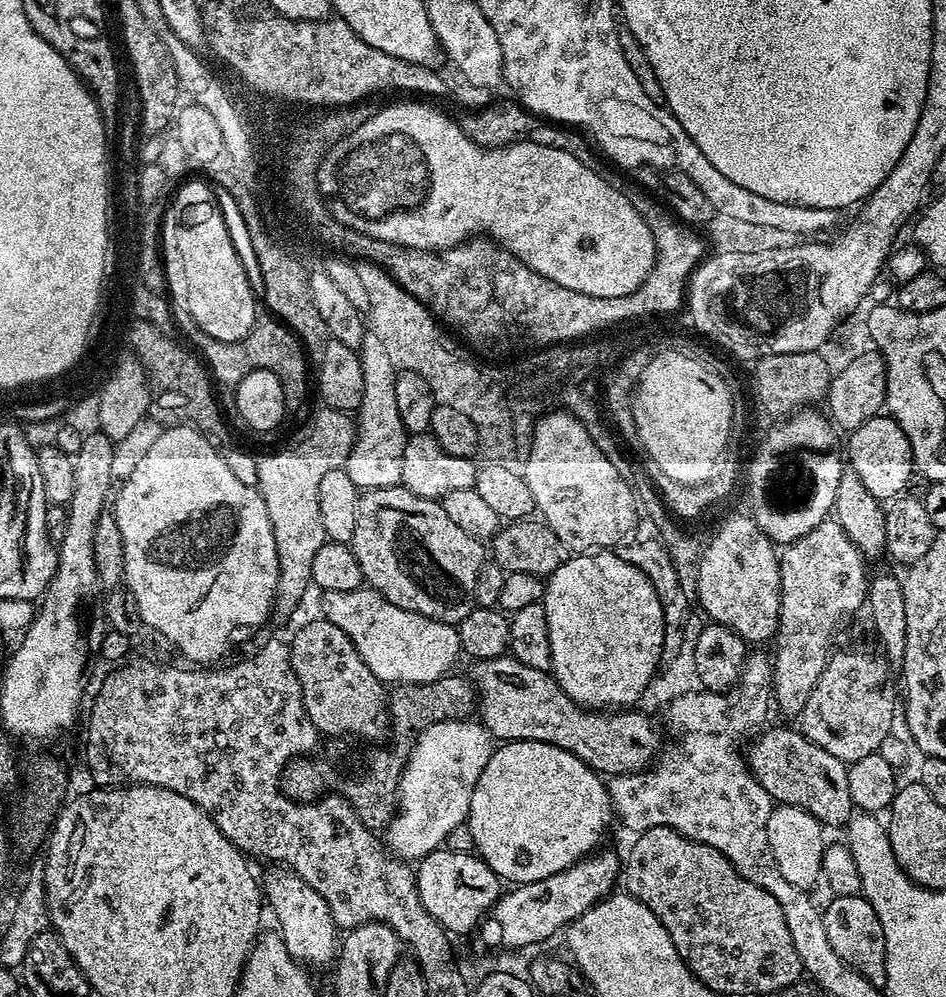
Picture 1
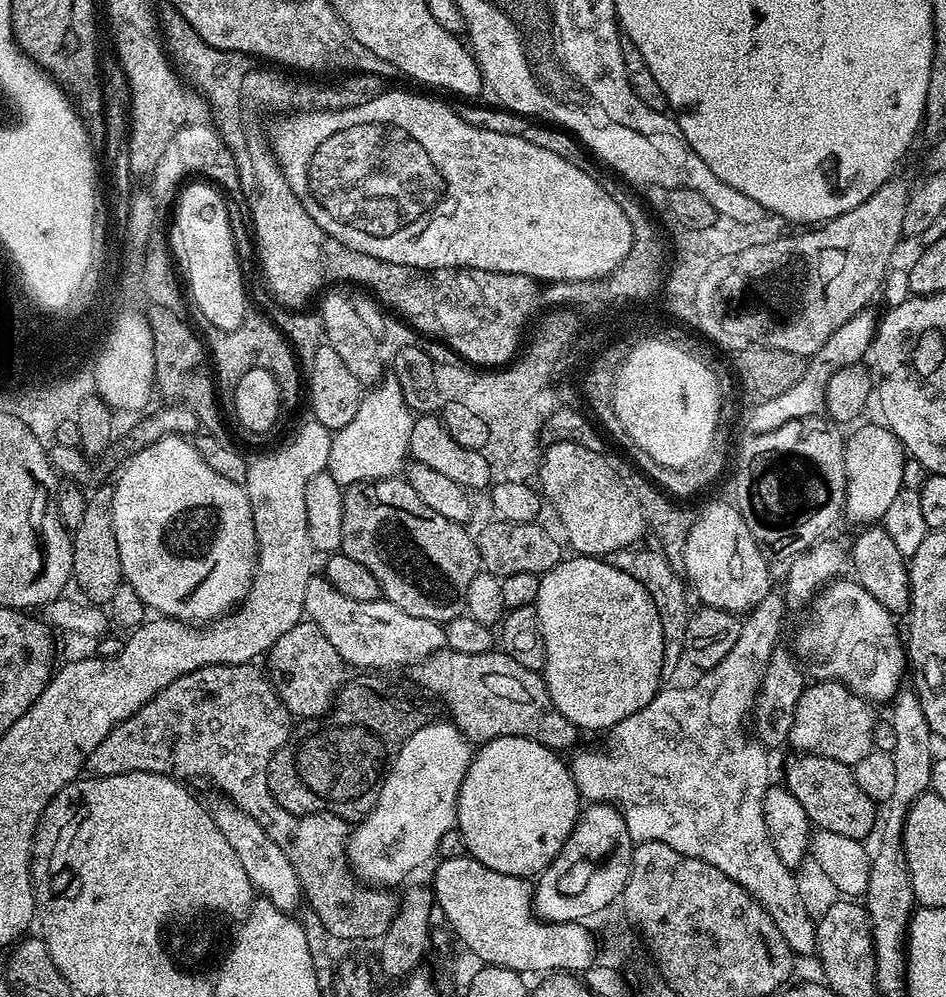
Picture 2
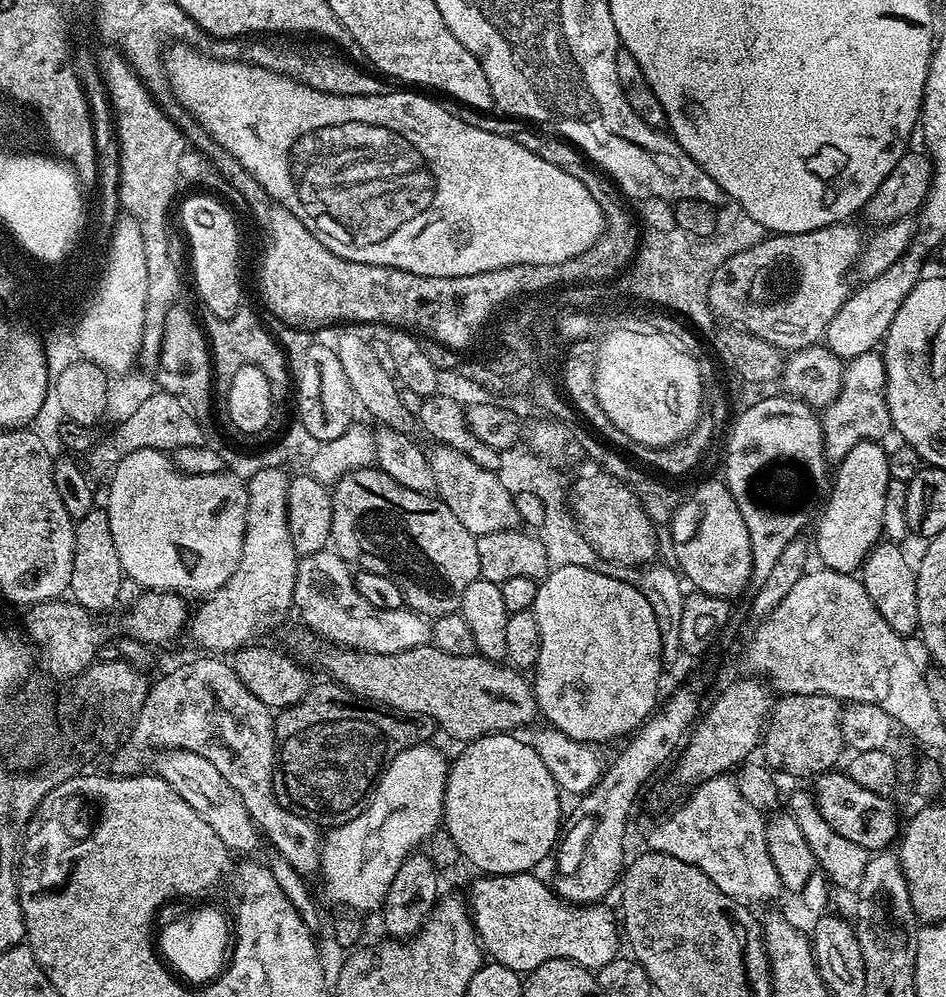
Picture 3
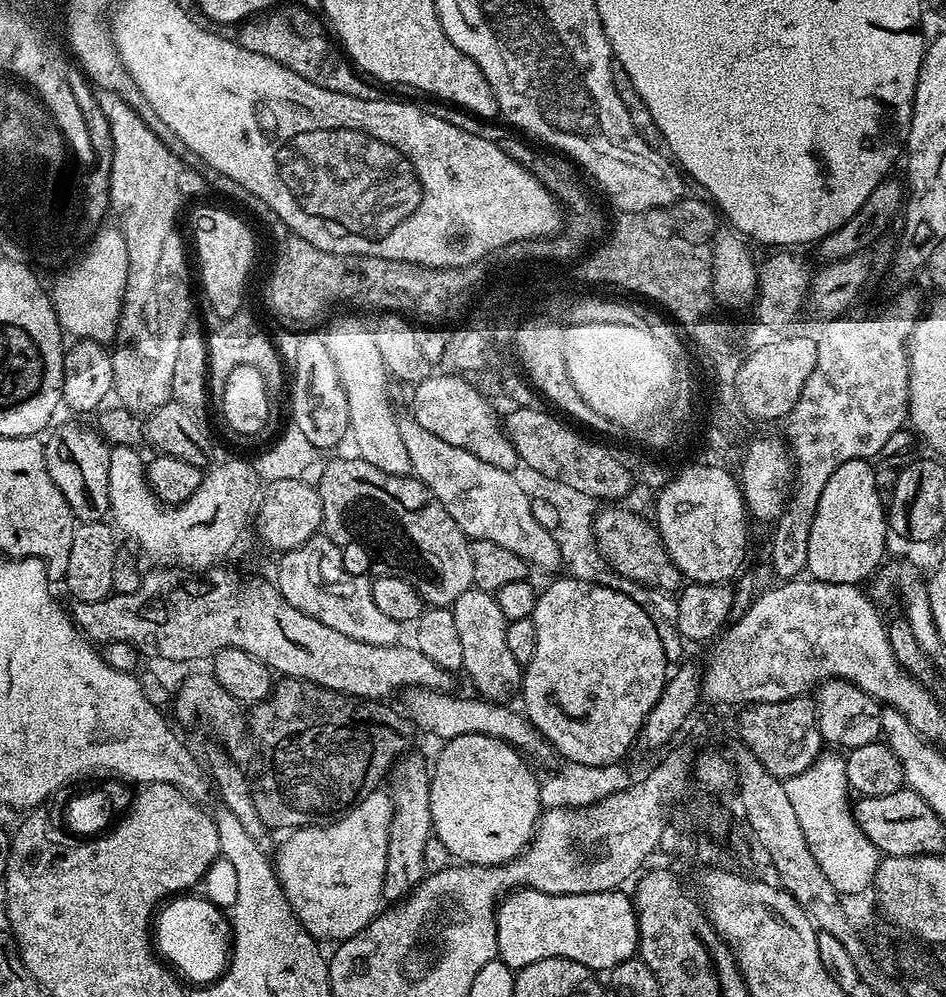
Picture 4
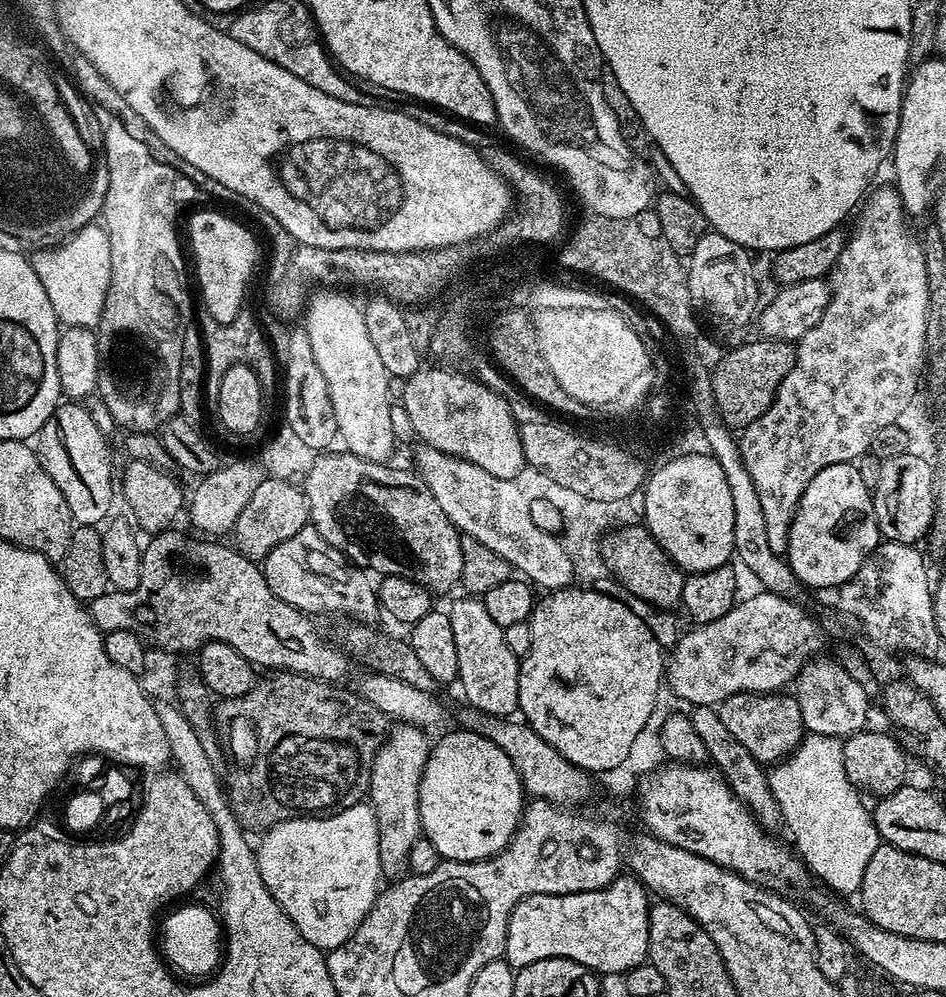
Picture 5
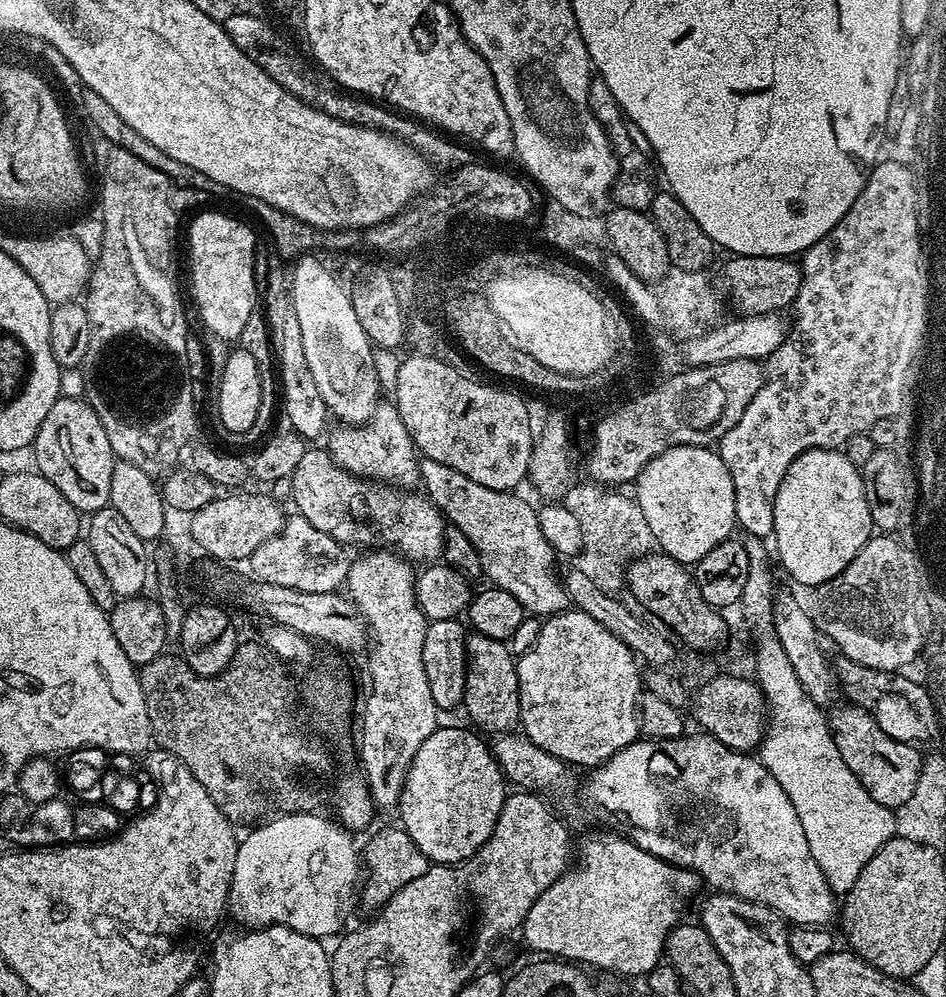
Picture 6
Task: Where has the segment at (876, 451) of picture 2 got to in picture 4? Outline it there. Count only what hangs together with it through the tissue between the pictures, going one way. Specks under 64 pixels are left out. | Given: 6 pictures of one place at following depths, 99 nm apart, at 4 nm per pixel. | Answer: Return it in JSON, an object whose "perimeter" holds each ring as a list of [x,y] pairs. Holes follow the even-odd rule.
{"perimeter":[[[868,460],[842,462],[842,466],[830,474],[830,482],[826,482],[822,498],[818,498],[818,510],[814,510],[814,522],[810,522],[810,536],[806,542],[806,572],[811,579],[860,586],[864,579],[867,581],[881,567],[885,559],[884,543],[890,537],[890,529],[886,504],[880,500],[878,487],[875,486],[877,469],[870,465]]]}

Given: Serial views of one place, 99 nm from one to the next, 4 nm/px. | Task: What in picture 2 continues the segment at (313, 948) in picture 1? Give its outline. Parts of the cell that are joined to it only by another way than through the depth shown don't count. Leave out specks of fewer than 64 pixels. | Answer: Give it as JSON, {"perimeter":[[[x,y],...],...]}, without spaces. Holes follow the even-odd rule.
{"perimeter":[[[220,798],[216,805],[211,805],[210,811],[218,830],[222,830],[222,838],[226,838],[234,854],[238,854],[238,862],[242,862],[242,870],[246,870],[253,889],[263,899],[274,902],[278,910],[295,913],[295,908],[302,904],[300,879],[294,866],[290,866],[290,858],[282,854],[282,846],[278,846],[278,842],[274,842],[274,838],[270,838],[266,830],[262,830],[262,826],[258,826],[258,822],[246,814],[246,810],[242,810],[230,799]]]}

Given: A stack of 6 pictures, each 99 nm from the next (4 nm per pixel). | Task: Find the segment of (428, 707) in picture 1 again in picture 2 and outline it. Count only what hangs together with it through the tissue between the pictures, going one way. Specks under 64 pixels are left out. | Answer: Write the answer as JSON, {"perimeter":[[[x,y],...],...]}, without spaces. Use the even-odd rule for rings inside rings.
{"perimeter":[[[360,674],[357,680],[349,679],[344,687],[340,690],[333,705],[319,718],[308,718],[303,721],[304,724],[295,729],[294,735],[289,739],[288,743],[283,744],[280,749],[272,753],[272,760],[268,764],[268,789],[271,790],[273,798],[282,805],[287,812],[293,812],[295,816],[313,816],[319,812],[329,812],[335,816],[341,816],[342,819],[349,822],[359,822],[365,816],[370,814],[370,810],[374,810],[374,806],[378,802],[378,794],[384,785],[385,775],[395,760],[398,750],[408,741],[410,734],[414,734],[426,722],[424,712],[399,688],[396,684],[391,684],[388,680],[383,680],[380,674]]]}

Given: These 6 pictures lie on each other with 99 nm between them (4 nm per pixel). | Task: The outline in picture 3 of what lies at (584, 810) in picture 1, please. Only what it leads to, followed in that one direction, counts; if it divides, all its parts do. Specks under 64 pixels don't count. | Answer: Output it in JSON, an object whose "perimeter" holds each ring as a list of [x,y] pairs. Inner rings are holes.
{"perimeter":[[[493,732],[477,740],[465,743],[451,761],[446,790],[444,791],[443,831],[458,842],[458,850],[465,861],[469,860],[481,873],[489,876],[505,876],[519,872],[532,872],[544,859],[553,855],[561,835],[560,799],[562,793],[554,782],[546,762],[516,734]]]}

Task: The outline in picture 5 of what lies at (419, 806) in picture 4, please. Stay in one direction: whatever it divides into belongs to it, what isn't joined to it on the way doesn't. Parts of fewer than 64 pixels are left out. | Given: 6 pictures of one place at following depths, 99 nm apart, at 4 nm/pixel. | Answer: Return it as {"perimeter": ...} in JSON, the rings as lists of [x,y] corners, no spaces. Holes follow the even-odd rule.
{"perimeter":[[[406,730],[410,732],[389,731],[376,751],[376,757],[370,770],[370,786],[368,787],[367,803],[372,805],[374,818],[378,826],[378,854],[380,867],[385,873],[396,872],[405,865],[410,846],[421,839],[420,815],[418,814],[418,786],[422,782],[422,770],[426,766],[430,740],[420,730]]]}

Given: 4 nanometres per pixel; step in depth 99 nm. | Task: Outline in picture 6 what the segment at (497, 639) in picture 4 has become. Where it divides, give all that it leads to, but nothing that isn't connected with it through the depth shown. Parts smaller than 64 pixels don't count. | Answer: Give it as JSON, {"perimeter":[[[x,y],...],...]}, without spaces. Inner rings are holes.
{"perimeter":[[[472,632],[465,639],[464,649],[468,655],[468,665],[463,711],[468,711],[477,729],[489,728],[492,734],[511,733],[520,722],[520,687],[516,660],[509,652],[507,643]]]}

